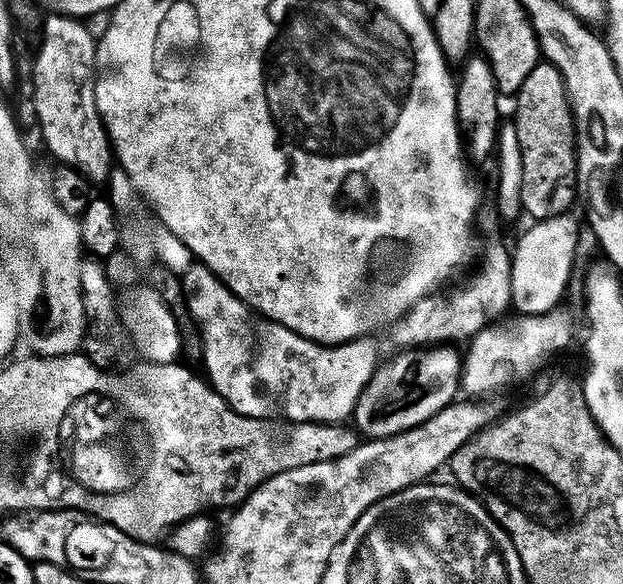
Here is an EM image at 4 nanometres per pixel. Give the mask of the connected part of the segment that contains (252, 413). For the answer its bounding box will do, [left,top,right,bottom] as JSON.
[183,263,379,423]

